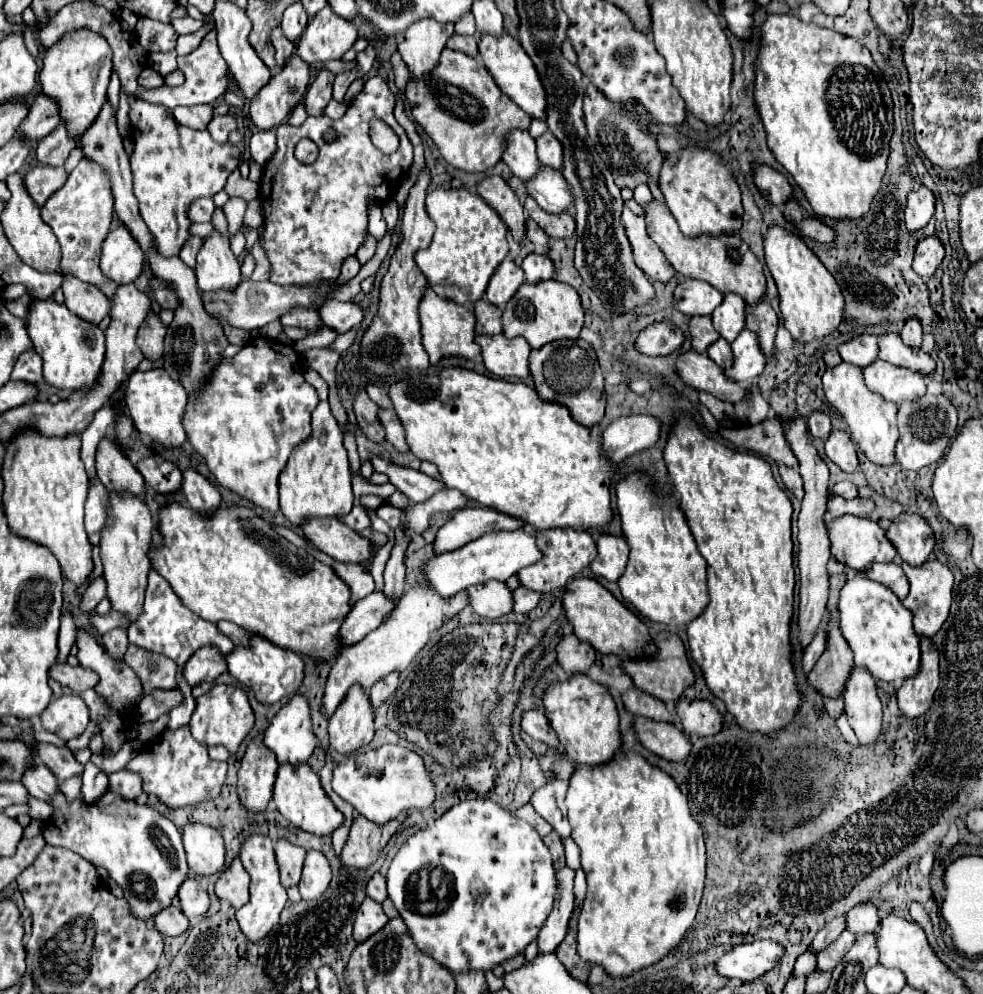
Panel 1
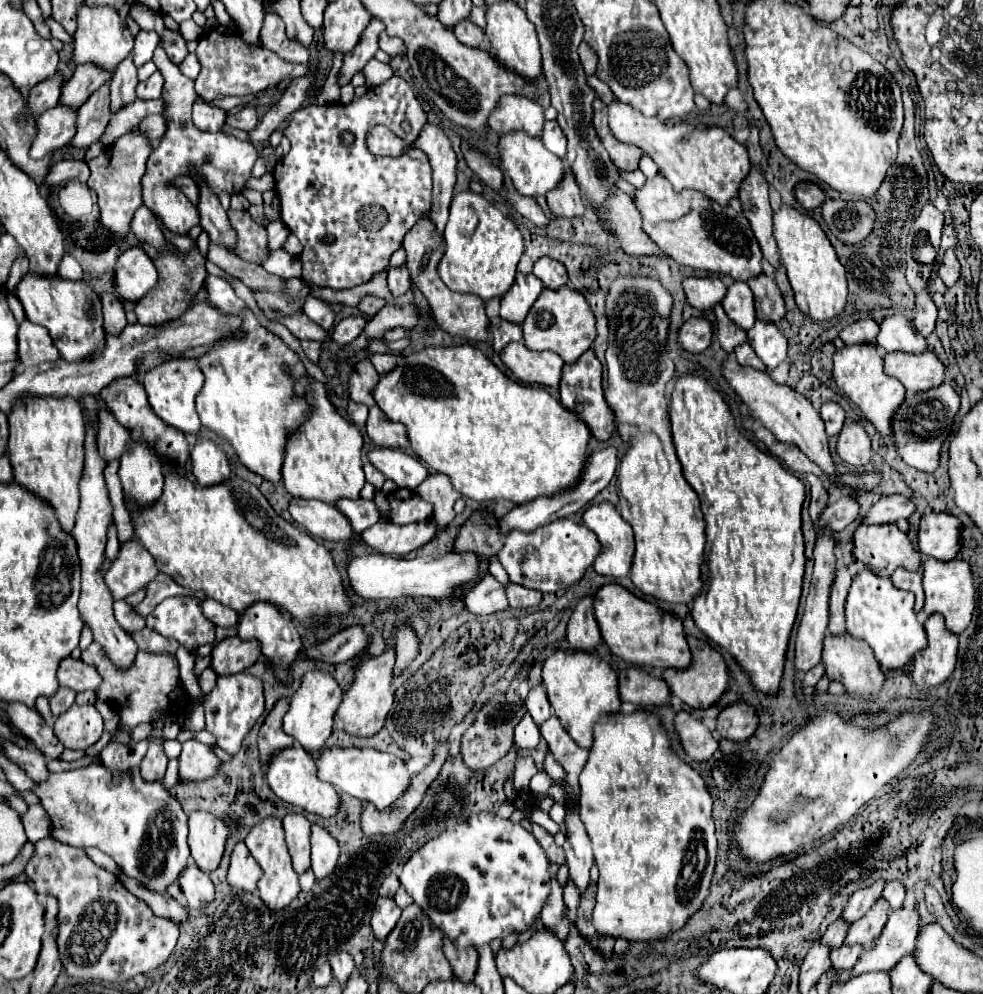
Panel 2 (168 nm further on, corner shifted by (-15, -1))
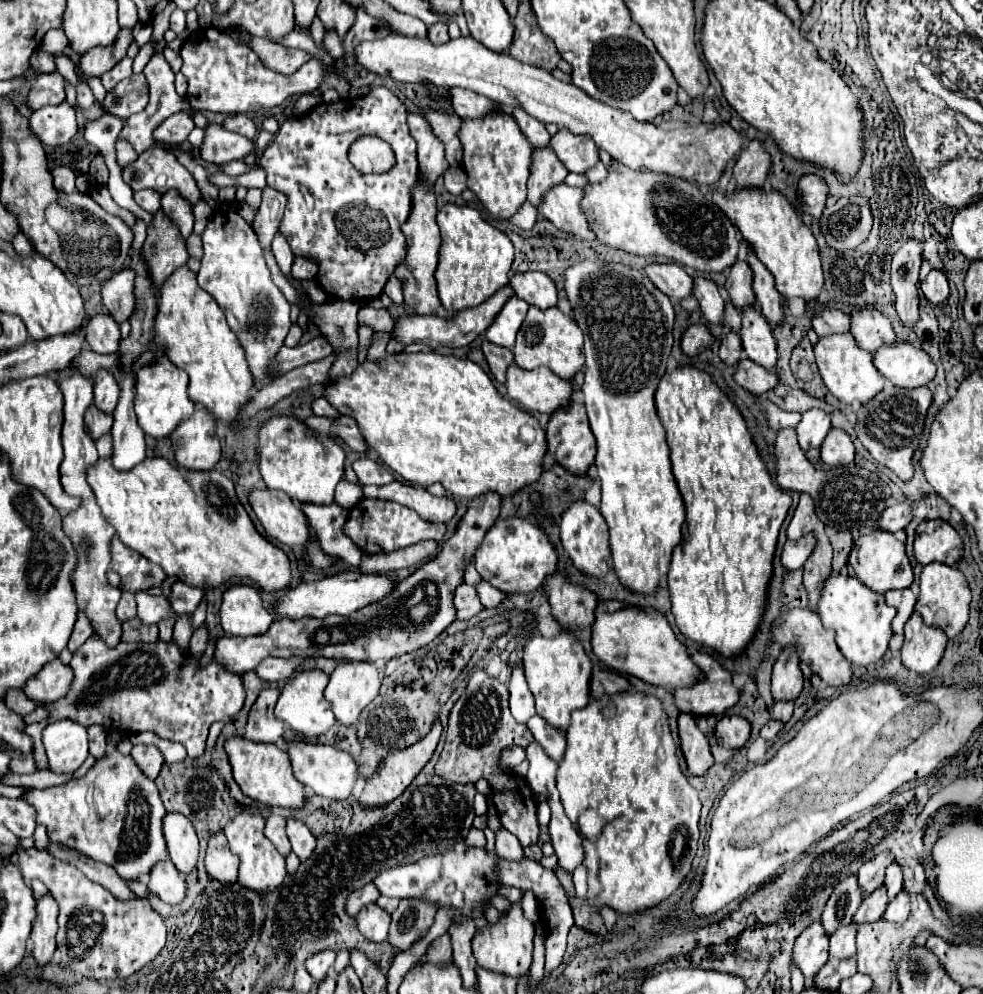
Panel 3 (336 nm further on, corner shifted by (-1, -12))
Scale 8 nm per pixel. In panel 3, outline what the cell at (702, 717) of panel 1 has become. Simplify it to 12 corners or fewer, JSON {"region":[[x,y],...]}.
{"region":[[724,716],[714,734],[736,750],[748,742],[750,722]]}

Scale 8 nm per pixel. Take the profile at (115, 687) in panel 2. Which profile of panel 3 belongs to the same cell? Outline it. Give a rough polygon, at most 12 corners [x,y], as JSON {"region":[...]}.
{"region":[[92,636],[50,720],[150,730],[200,756],[242,678],[174,640]]}

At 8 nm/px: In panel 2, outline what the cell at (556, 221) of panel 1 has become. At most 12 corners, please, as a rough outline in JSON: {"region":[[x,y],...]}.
{"region":[[572,175],[546,195],[552,215],[582,217],[584,201]]}

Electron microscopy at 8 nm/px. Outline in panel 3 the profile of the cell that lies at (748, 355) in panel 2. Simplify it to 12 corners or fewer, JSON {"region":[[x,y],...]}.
{"region":[[742,358],[736,382],[760,396],[778,386],[778,374]]}

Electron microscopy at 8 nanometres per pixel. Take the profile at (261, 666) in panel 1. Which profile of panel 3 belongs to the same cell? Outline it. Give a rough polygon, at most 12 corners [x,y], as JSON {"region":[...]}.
{"region":[[258,588],[222,594],[220,620],[230,636],[266,632],[274,618]]}

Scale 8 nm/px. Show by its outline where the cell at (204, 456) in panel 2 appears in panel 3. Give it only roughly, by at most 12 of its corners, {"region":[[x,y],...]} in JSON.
{"region":[[198,408],[172,432],[176,464],[212,470],[216,416]]}

